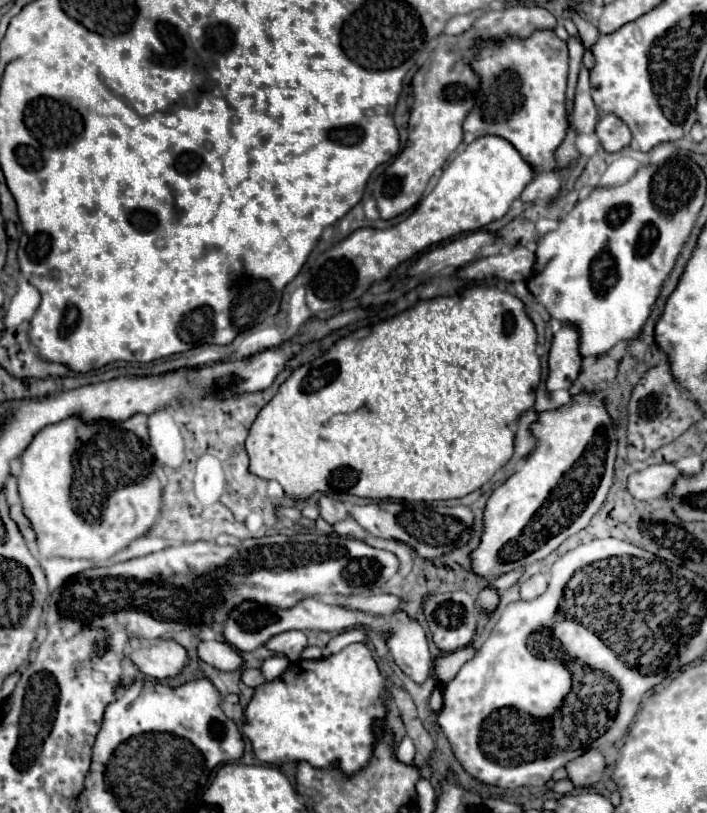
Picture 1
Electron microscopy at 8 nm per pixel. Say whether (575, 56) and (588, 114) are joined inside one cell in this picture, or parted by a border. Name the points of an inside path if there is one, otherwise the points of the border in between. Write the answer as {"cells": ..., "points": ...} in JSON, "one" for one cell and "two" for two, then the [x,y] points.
{"cells":"two","points":[[568,113],[572,110],[573,98],[575,95],[575,88],[577,86],[579,70],[581,69],[581,66],[583,66]]}

